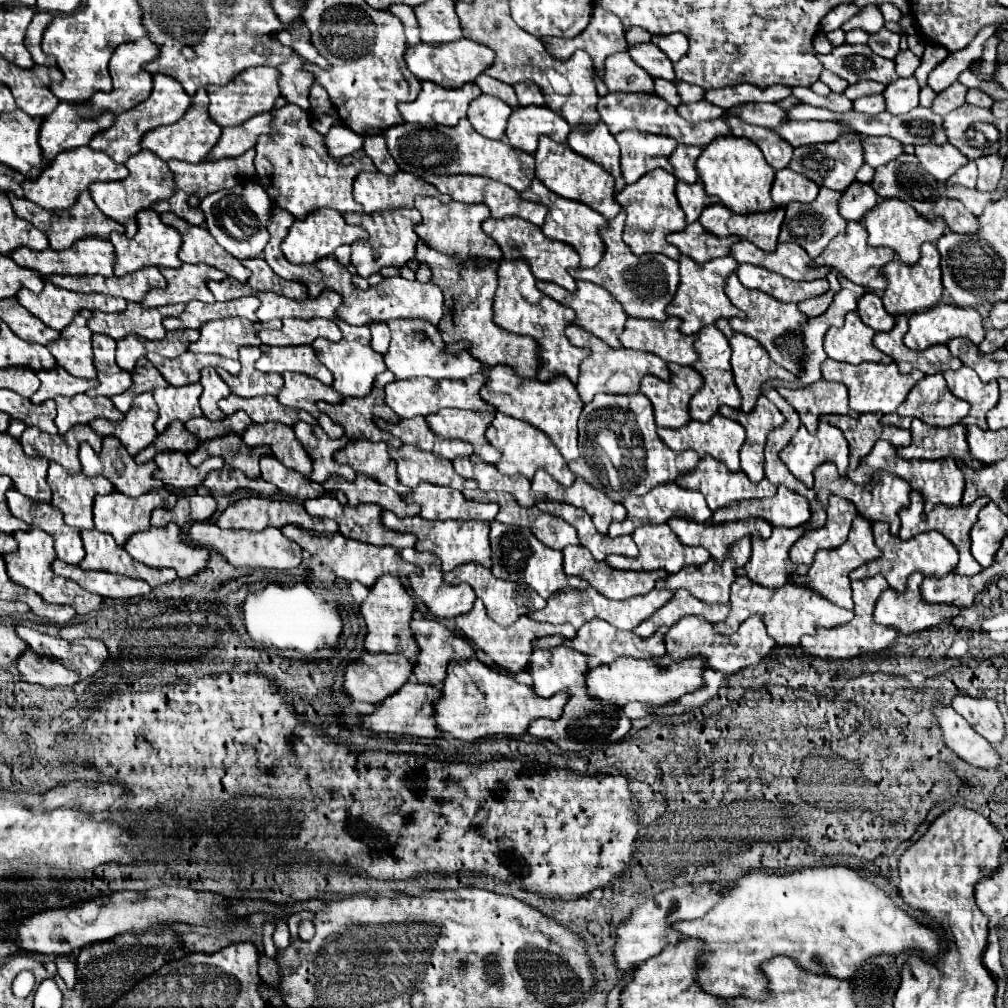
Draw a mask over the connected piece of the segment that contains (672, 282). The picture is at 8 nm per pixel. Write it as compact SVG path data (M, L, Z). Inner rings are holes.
M620 212L606 228L600 230L600 236L606 244L606 252L598 266L594 268L578 268L570 270L574 280L588 280L594 282L602 288L606 288L626 310L628 316L632 318L654 318L654 320L666 320L666 306L674 298L680 276L678 276L678 262L672 258L666 258L664 254L644 254L644 256L634 256L630 254L630 248L622 240L622 230L624 230L624 220L626 214Z

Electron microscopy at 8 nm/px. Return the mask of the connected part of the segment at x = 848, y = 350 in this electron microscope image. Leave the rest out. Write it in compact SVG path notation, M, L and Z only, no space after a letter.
M856 312L846 314L846 322L842 328L830 328L824 338L824 350L828 358L846 362L846 364L892 364L892 358L874 348L872 338L874 330L870 330Z

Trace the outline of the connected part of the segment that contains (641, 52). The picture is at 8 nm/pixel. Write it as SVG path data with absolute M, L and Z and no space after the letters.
M654 42L632 44L632 46L628 46L628 54L630 54L632 60L634 60L640 68L644 68L652 78L674 80L674 70L672 70L670 58L668 58Z

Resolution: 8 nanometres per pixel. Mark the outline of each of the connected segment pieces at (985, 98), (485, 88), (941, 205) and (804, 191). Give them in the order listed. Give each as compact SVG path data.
M972 88L972 90L968 90L966 102L968 102L968 104L974 104L974 106L984 106L984 108L992 108L992 104L994 104L994 98L992 98L992 96L988 96L986 92L978 90L978 88Z
M482 74L482 78L478 78L476 84L480 86L480 90L484 94L490 94L490 96L496 96L496 98L504 100L512 108L520 108L518 98L516 98L516 92L514 92L514 88L510 84L504 84L504 82L500 82L496 78L490 78L486 74Z
M942 198L938 200L938 204L934 206L934 210L926 216L928 220L934 220L936 216L944 218L948 228L952 232L958 232L958 234L966 234L966 232L974 232L978 230L978 218L974 214L970 214L962 202L958 200L952 200L952 198Z
M784 168L776 172L776 180L772 186L772 200L778 206L786 206L788 202L812 202L818 194L818 184L810 178L802 178L802 174L794 174L794 170Z

